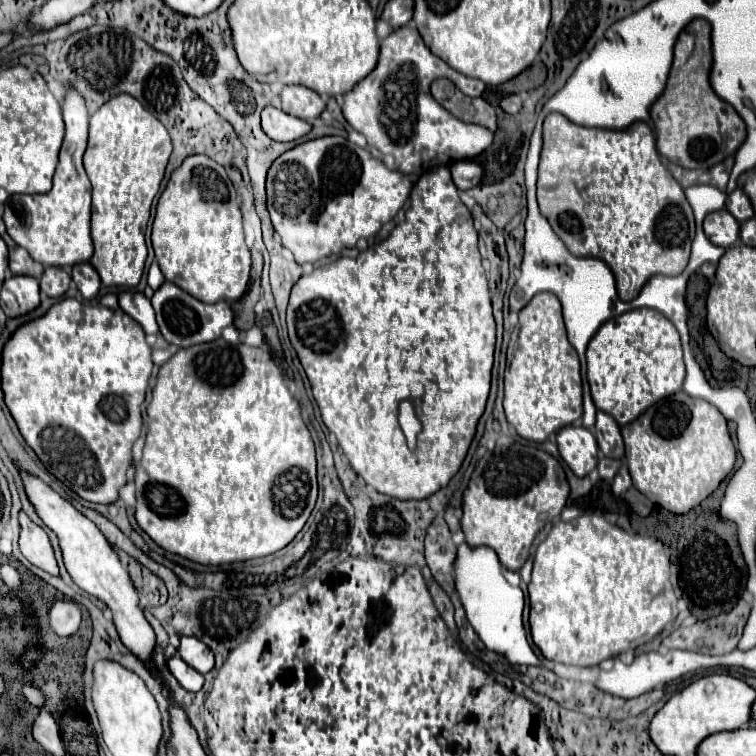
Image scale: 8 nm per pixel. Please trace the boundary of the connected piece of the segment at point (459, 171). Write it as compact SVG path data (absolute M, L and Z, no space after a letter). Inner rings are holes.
M459 160L451 166L451 174L453 174L453 182L459 190L469 190L481 180L483 168L481 168L481 164L471 162L471 160Z

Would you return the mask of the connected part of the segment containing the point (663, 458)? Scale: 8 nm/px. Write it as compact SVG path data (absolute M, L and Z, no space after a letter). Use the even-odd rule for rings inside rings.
M685 392L671 394L649 406L637 420L623 426L621 434L625 440L625 458L633 478L633 486L653 504L673 514L685 514L697 504L701 504L733 470L735 464L735 446L729 438L727 420L717 408L713 408L713 404L699 398L691 398Z

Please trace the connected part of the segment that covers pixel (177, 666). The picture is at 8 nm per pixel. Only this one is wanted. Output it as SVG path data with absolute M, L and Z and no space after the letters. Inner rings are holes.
M179 654L169 660L169 670L171 670L171 674L179 680L179 684L181 684L185 690L189 690L189 692L199 692L199 690L203 688L203 682L205 682L205 680L203 680L203 674L195 672L189 664L185 664Z

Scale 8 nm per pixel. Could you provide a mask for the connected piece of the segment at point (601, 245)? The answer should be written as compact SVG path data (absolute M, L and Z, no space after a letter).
M549 114L543 122L537 202L541 214L573 256L599 258L611 268L621 300L633 300L651 276L675 276L687 266L695 236L693 210L679 182L661 164L653 130L645 122L633 122L623 130L583 128L571 124L563 114Z

